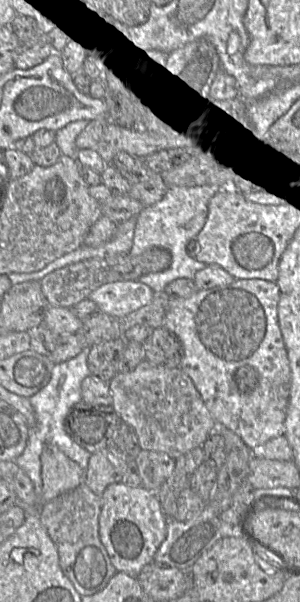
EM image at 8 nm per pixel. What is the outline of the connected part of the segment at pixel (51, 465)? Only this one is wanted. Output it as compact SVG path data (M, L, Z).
M45 443L40 462L43 502L85 482L85 469L67 457L54 443Z

